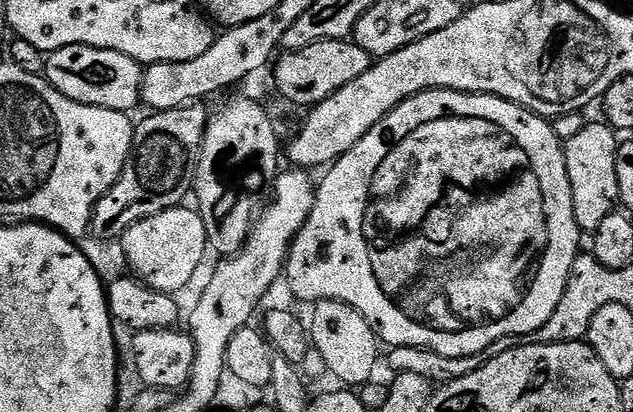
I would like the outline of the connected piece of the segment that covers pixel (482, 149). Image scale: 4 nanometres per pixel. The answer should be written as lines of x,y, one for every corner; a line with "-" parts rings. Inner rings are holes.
453,89
422,91
398,103
398,107
394,107
394,111
390,111
390,115
382,118
377,125
370,127
370,131
366,131
366,135
362,135
362,139
358,139
358,143
354,143
346,155
333,161
324,175
318,181
314,207
288,248
286,281
288,277
288,285
300,301
341,301
354,307
354,311
358,311
358,315
370,323
377,338
392,349
418,347
447,357
465,357
486,351
490,343
503,337
526,339
538,331
538,327
543,327
550,320
550,315
554,315
558,302
566,292
574,259
582,253
582,234
574,215
574,194
570,188
570,175
566,171
564,142
554,135
549,118
539,117
537,113
498,95
463,93
-
459,193
460,218
452,221
452,197

